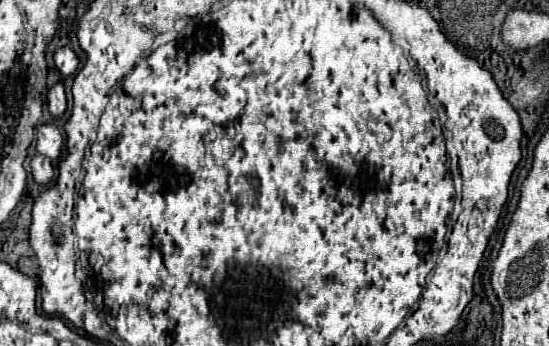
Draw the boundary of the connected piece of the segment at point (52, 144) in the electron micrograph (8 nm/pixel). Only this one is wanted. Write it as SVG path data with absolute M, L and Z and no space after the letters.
M39 124L35 128L35 134L37 134L35 142L37 152L57 162L63 154L63 134L59 132L59 128L55 124Z

